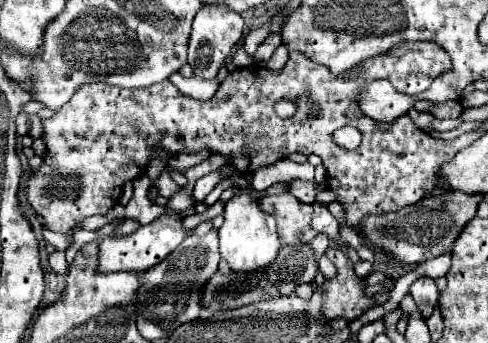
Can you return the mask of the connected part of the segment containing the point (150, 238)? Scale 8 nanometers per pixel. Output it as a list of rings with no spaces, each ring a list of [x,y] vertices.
[[[162,215],[148,225],[142,225],[132,235],[112,235],[106,237],[98,247],[98,273],[118,273],[118,271],[144,271],[152,265],[160,263],[168,253],[172,253],[186,237],[186,229],[182,227],[182,219],[176,215]]]

